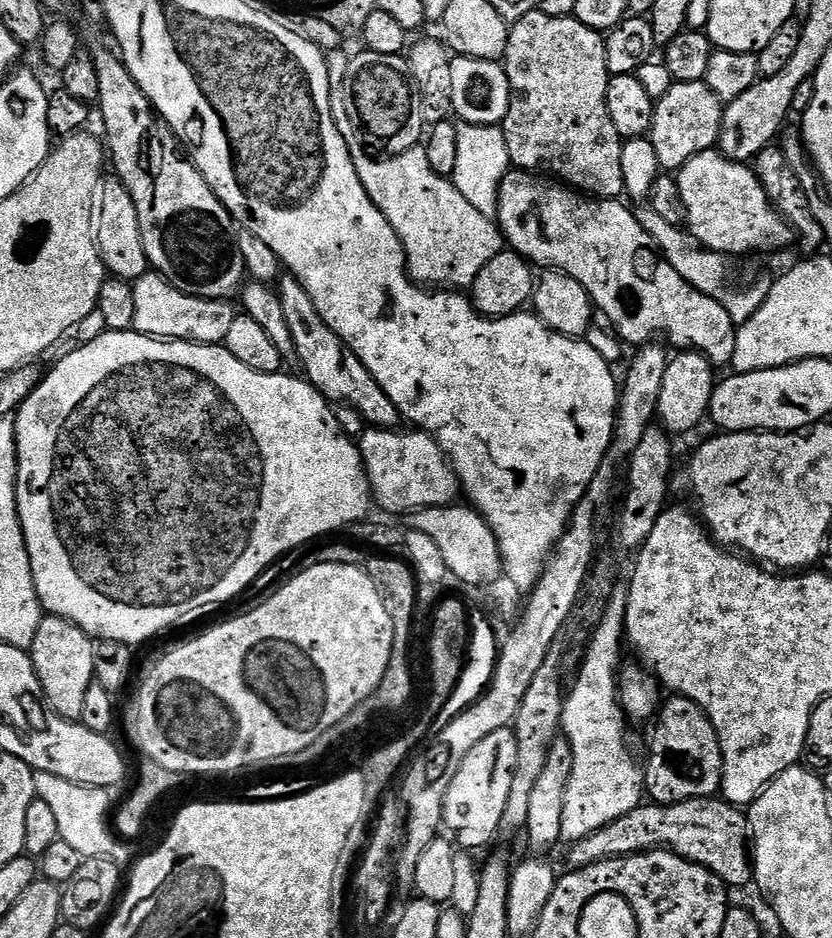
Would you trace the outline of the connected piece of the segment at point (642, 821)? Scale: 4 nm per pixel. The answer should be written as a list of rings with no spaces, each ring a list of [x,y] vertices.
[[[698,798],[681,804],[641,803],[639,808],[630,810],[622,818],[610,822],[602,830],[582,838],[577,844],[567,849],[568,860],[573,869],[585,868],[603,860],[612,860],[615,856],[635,856],[637,852],[650,852],[656,849],[667,850],[683,856],[684,859],[710,870],[729,889],[744,888],[754,880],[754,864],[750,859],[750,829],[747,815],[737,805],[728,803],[723,798]]]

